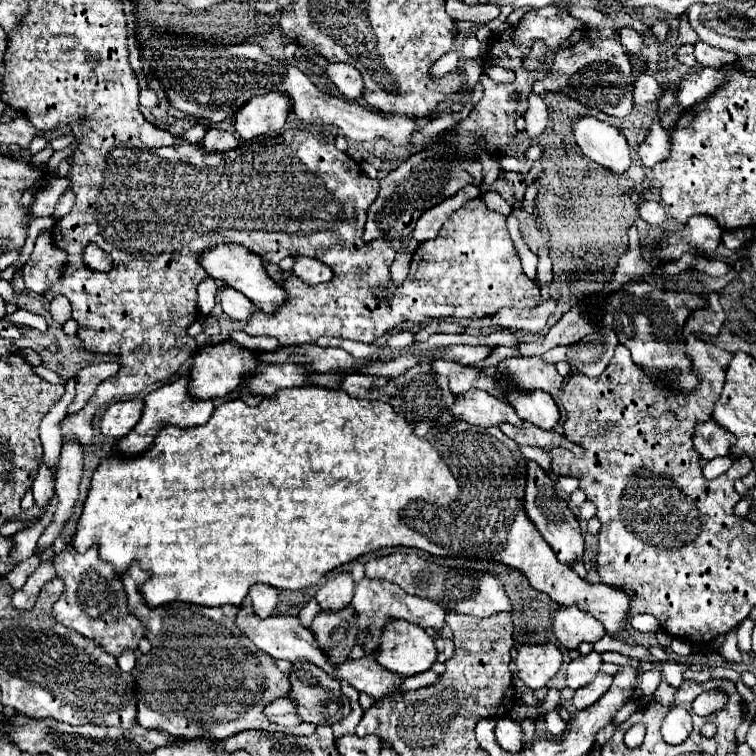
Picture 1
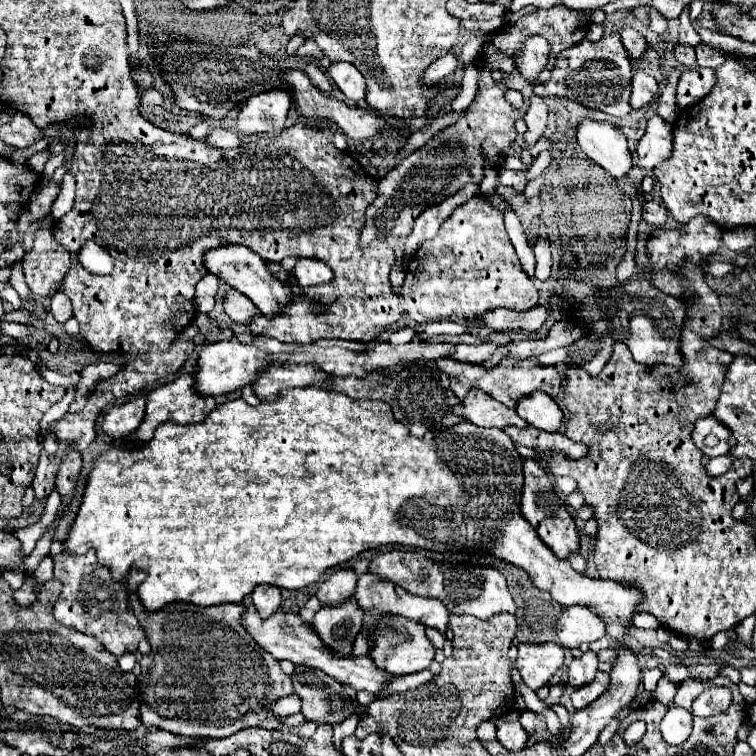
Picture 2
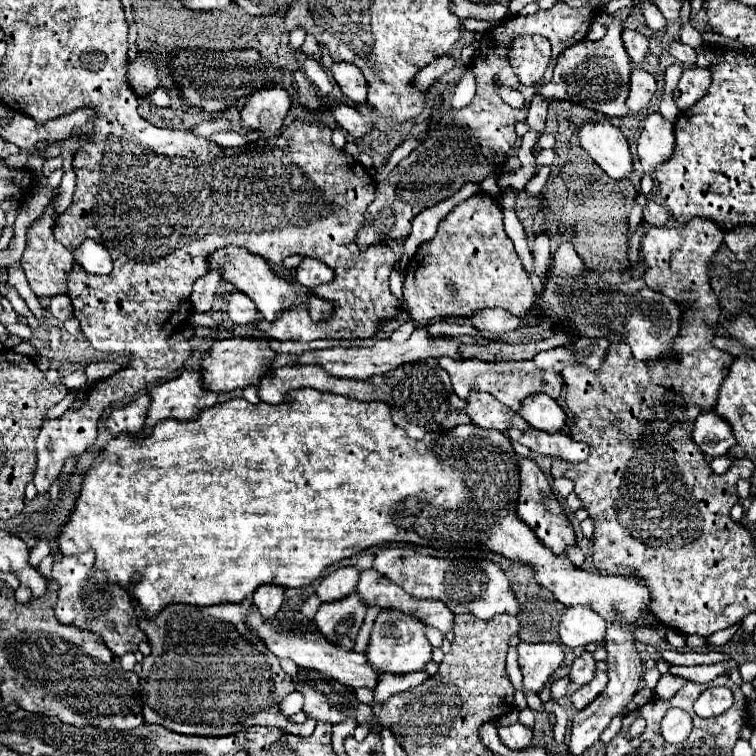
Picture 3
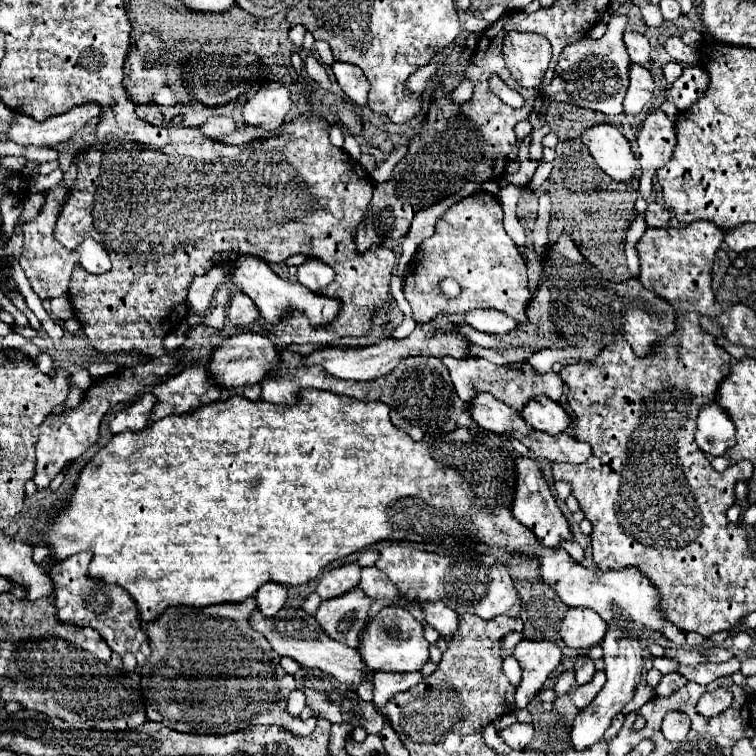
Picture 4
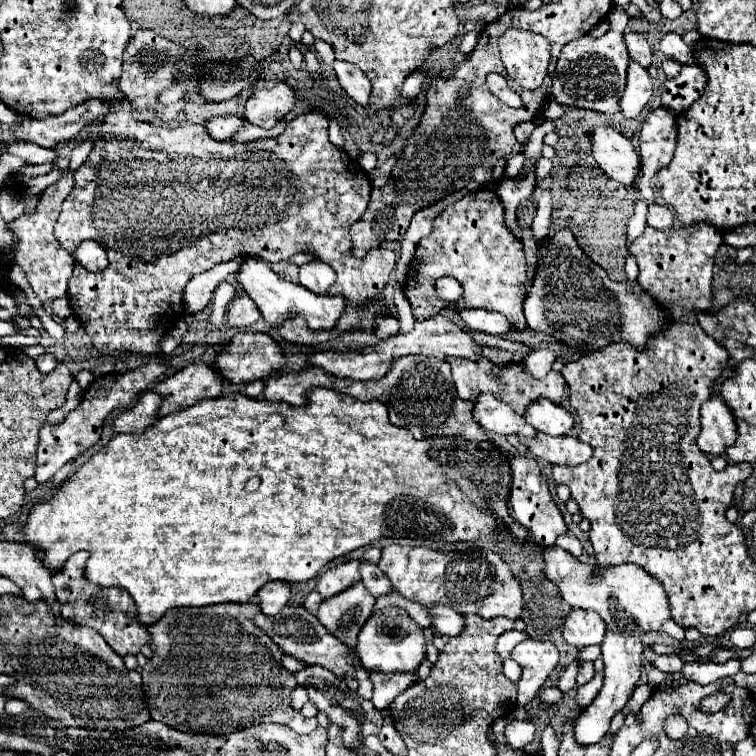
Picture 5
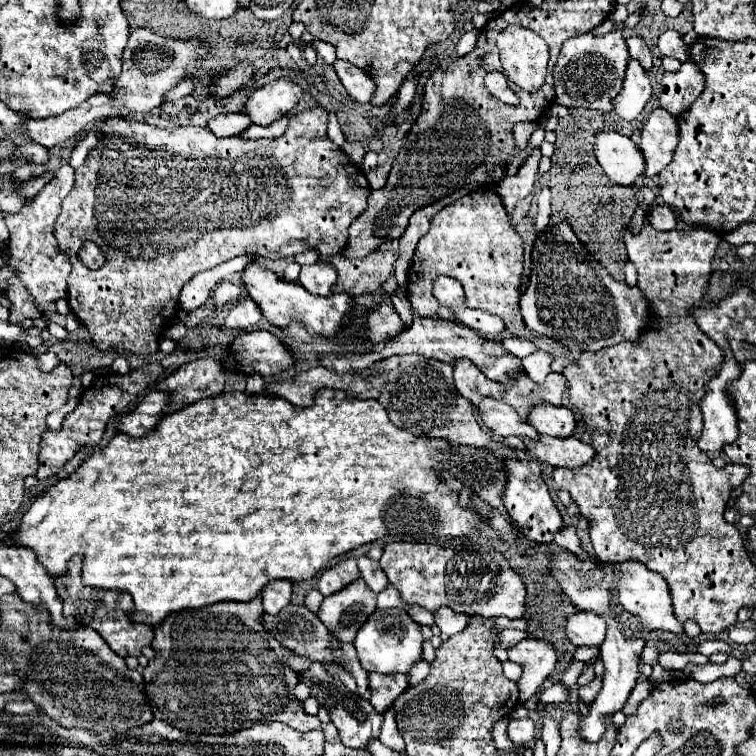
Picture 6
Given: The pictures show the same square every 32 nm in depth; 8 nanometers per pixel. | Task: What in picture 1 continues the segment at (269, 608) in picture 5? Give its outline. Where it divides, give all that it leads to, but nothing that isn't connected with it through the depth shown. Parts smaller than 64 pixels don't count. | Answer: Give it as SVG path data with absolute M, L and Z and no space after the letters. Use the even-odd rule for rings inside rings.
M254 584L254 588L250 588L248 596L252 600L254 612L262 618L272 616L274 608L278 606L278 590L268 584Z

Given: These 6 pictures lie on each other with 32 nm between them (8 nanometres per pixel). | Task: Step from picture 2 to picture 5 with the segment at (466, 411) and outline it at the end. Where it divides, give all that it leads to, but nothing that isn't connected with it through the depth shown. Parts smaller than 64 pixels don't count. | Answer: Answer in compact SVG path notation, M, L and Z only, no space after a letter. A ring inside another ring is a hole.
M480 396L474 404L474 418L476 422L494 434L518 434L518 436L536 436L536 430L526 424L522 416L518 416L506 402L496 400L494 396Z

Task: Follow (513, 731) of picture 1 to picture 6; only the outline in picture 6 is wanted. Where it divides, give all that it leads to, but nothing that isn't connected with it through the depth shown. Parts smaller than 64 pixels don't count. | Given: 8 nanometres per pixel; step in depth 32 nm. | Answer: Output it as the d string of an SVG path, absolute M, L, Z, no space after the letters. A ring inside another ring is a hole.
M530 718L524 720L510 720L508 722L508 738L514 740L514 744L526 746L534 740L534 722Z

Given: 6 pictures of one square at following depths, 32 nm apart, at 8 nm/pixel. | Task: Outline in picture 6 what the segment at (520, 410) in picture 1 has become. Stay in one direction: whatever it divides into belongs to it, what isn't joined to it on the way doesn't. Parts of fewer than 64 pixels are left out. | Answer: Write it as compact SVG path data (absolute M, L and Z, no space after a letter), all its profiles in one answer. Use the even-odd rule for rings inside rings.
M552 404L534 406L528 416L528 424L532 424L540 434L554 438L572 436L572 432L576 430L574 412L566 406L552 406Z

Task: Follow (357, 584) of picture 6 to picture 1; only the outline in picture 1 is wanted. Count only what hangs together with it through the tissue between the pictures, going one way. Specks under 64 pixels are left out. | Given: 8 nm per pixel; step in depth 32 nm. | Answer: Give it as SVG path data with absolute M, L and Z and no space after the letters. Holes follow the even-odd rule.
M352 606L342 610L322 610L316 614L310 630L332 662L344 662L358 634L356 612Z

